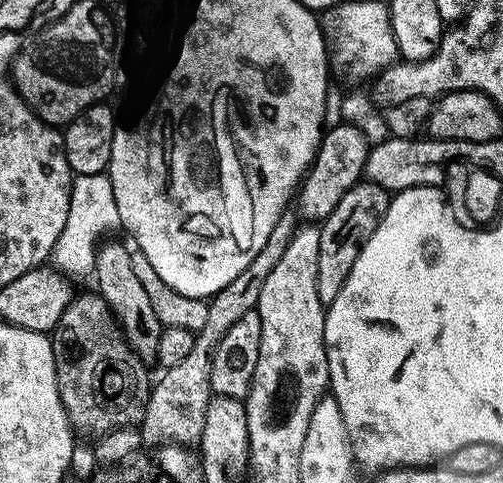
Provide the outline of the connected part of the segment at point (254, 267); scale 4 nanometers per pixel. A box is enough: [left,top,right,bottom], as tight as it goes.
[141,206,299,432]

